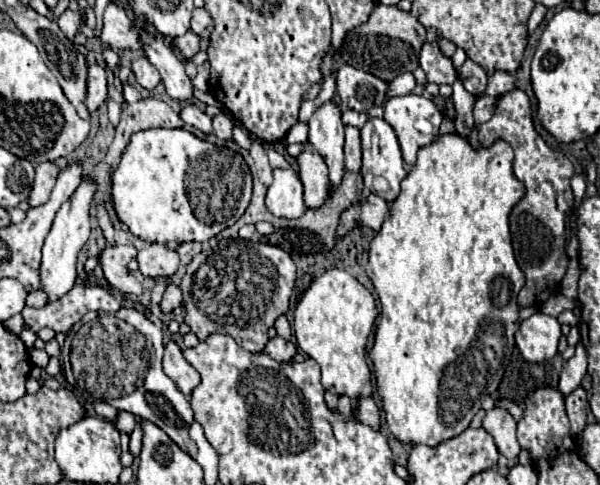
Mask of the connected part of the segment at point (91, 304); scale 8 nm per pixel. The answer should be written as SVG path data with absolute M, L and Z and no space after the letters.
M75 287L59 301L47 303L41 309L25 307L21 315L35 333L43 327L51 327L57 333L67 333L87 311L117 313L119 307L121 303L115 301L115 297L103 287Z

